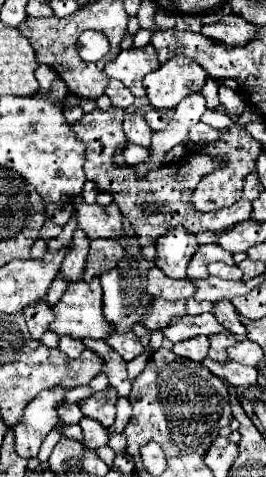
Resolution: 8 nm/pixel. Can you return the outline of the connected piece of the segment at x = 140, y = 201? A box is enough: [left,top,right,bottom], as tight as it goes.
[72,106,226,246]

